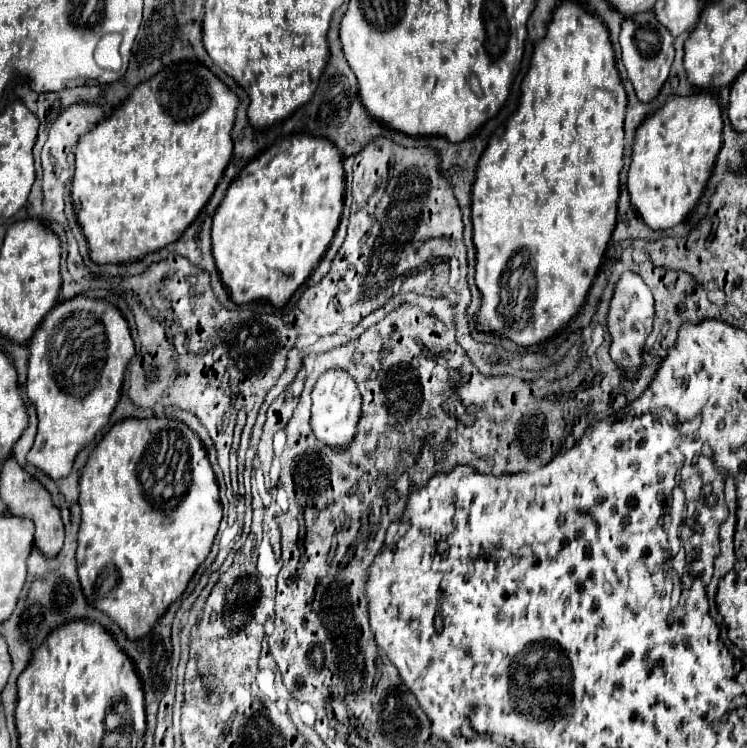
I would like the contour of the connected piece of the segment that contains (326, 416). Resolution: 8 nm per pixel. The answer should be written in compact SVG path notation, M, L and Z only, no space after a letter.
M328 370L318 378L312 392L312 430L320 442L340 450L348 448L350 440L354 440L354 432L358 432L360 412L362 394L346 370Z

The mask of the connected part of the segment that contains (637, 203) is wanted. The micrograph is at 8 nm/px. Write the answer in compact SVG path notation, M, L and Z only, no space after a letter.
M692 94L692 96L674 96L662 110L654 112L652 118L646 118L636 130L632 164L628 170L628 190L630 200L640 218L652 230L666 230L684 222L698 206L706 182L712 176L716 156L722 148L722 112L710 94Z

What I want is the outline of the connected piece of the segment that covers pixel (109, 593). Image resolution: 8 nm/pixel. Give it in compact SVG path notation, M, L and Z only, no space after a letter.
M126 418L110 428L110 432L100 440L100 444L94 448L90 454L84 472L80 476L80 508L82 508L82 522L80 522L80 532L78 532L78 550L76 550L76 560L78 560L78 580L82 586L82 592L86 600L108 614L126 634L128 640L136 640L146 636L160 620L160 616L166 612L166 608L182 596L186 590L188 582L196 574L198 566L206 560L212 542L216 538L220 520L222 520L222 502L218 496L218 482L212 472L212 466L208 462L208 454L200 438L182 422L174 418L148 418L148 420L136 420L136 418Z

